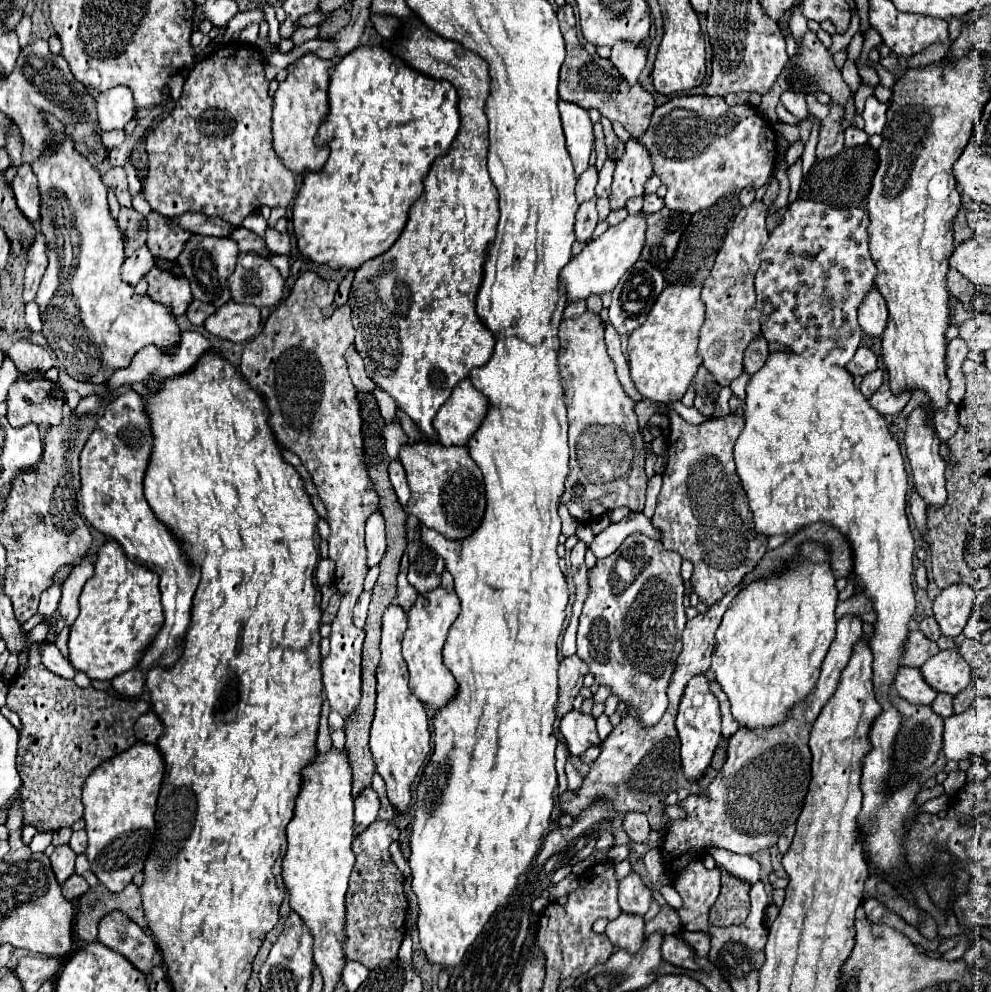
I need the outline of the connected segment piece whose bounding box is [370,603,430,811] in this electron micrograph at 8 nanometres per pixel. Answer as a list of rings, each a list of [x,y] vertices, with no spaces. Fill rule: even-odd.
[[[392,603],[382,615],[382,659],[378,665],[378,699],[376,699],[376,715],[370,733],[370,751],[374,755],[376,771],[384,777],[388,799],[398,811],[406,811],[410,807],[410,785],[418,769],[422,767],[428,751],[430,751],[430,727],[424,705],[418,697],[414,697],[408,689],[408,669],[400,651],[402,635],[406,631],[406,613],[400,605]]]

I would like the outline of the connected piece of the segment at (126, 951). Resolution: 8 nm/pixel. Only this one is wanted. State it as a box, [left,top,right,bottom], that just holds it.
[98,911,158,975]

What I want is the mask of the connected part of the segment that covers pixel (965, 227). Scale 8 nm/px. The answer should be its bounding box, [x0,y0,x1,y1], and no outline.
[954,209,972,245]

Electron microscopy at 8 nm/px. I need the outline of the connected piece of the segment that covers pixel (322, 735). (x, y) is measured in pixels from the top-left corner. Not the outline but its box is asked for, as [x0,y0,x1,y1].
[318,701,332,753]

